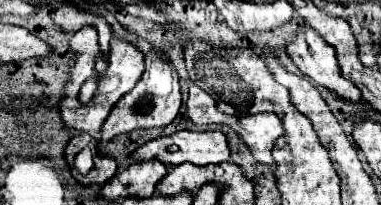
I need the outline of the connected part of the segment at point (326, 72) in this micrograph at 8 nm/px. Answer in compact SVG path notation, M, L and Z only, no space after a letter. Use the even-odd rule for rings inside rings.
M306 27L304 33L294 37L286 49L294 65L310 77L312 83L334 91L342 101L362 101L360 91L340 75L334 49L312 27Z

